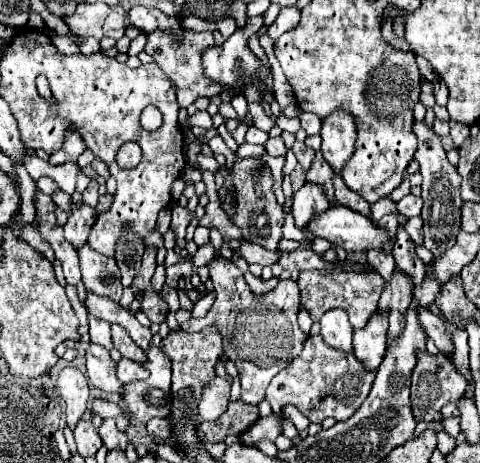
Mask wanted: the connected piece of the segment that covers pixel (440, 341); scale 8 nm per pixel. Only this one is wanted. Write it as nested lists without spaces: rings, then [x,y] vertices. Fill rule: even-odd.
[[[420,307],[418,309],[418,321],[420,321],[422,329],[426,331],[428,339],[432,339],[442,353],[444,351],[454,351],[452,339],[448,339],[446,331],[444,331],[444,323],[440,323],[440,319],[434,313],[430,313],[426,307]]]

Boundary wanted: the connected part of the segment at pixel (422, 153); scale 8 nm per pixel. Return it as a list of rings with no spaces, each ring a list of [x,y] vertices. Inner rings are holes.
[[[414,123],[414,133],[418,137],[418,151],[414,159],[420,163],[420,173],[424,177],[422,181],[422,219],[424,219],[424,247],[432,251],[434,257],[444,255],[446,249],[450,249],[456,243],[456,235],[460,231],[460,181],[458,169],[448,163],[446,151],[440,145],[440,137],[428,129],[424,123]]]

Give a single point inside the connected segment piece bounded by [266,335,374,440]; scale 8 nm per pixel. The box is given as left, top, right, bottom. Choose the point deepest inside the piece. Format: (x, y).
(322, 383)

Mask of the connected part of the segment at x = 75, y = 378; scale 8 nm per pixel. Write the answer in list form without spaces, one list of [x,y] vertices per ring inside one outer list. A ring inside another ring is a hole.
[[[64,367],[58,375],[58,383],[56,389],[60,393],[60,397],[66,401],[66,417],[68,417],[68,425],[74,429],[80,415],[88,409],[88,379],[84,377],[84,373],[78,367]]]

